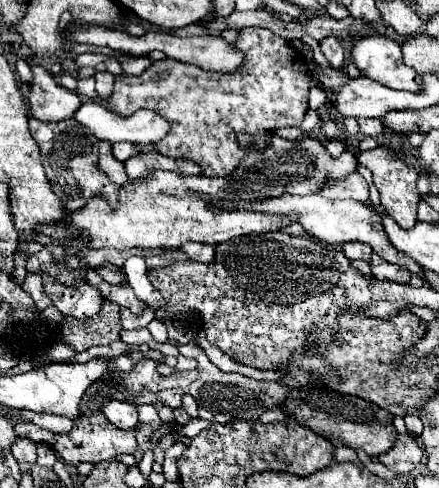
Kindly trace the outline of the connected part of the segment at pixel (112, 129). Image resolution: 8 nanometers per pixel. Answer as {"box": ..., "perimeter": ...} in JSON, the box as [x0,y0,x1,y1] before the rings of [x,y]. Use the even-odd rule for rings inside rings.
{"box":[73,101,169,145],"perimeter":[[[93,101],[83,103],[75,111],[73,119],[83,127],[91,129],[93,135],[97,135],[97,139],[109,143],[131,141],[139,145],[149,145],[163,139],[169,131],[169,123],[153,111],[141,109],[131,117],[121,117]]]}

